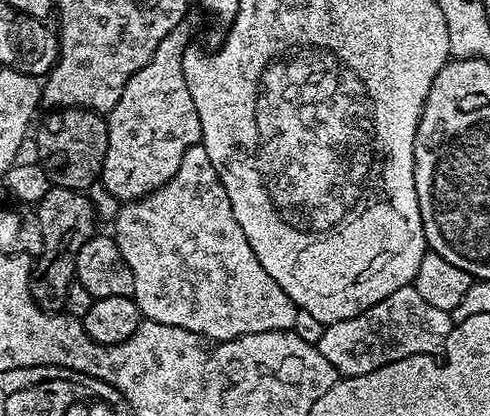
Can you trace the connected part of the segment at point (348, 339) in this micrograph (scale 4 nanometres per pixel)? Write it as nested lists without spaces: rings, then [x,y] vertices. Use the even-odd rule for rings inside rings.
[[[409,285],[390,293],[390,297],[378,301],[378,305],[358,313],[358,317],[327,324],[316,348],[341,376],[365,375],[406,357],[443,352],[444,342],[453,326],[449,312],[434,309],[434,305],[429,305],[419,295],[415,285]]]

